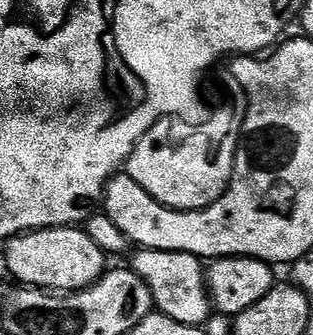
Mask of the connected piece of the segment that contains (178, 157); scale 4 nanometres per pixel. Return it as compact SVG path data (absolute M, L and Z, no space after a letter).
M157 122L148 132L140 137L134 145L131 154L125 164L126 176L129 176L151 197L166 209L177 212L189 212L191 210L205 209L225 193L229 187L230 179L233 177L234 159L237 147L203 147L203 145L191 145L193 139L185 137L177 141L177 129L169 127L164 122Z

